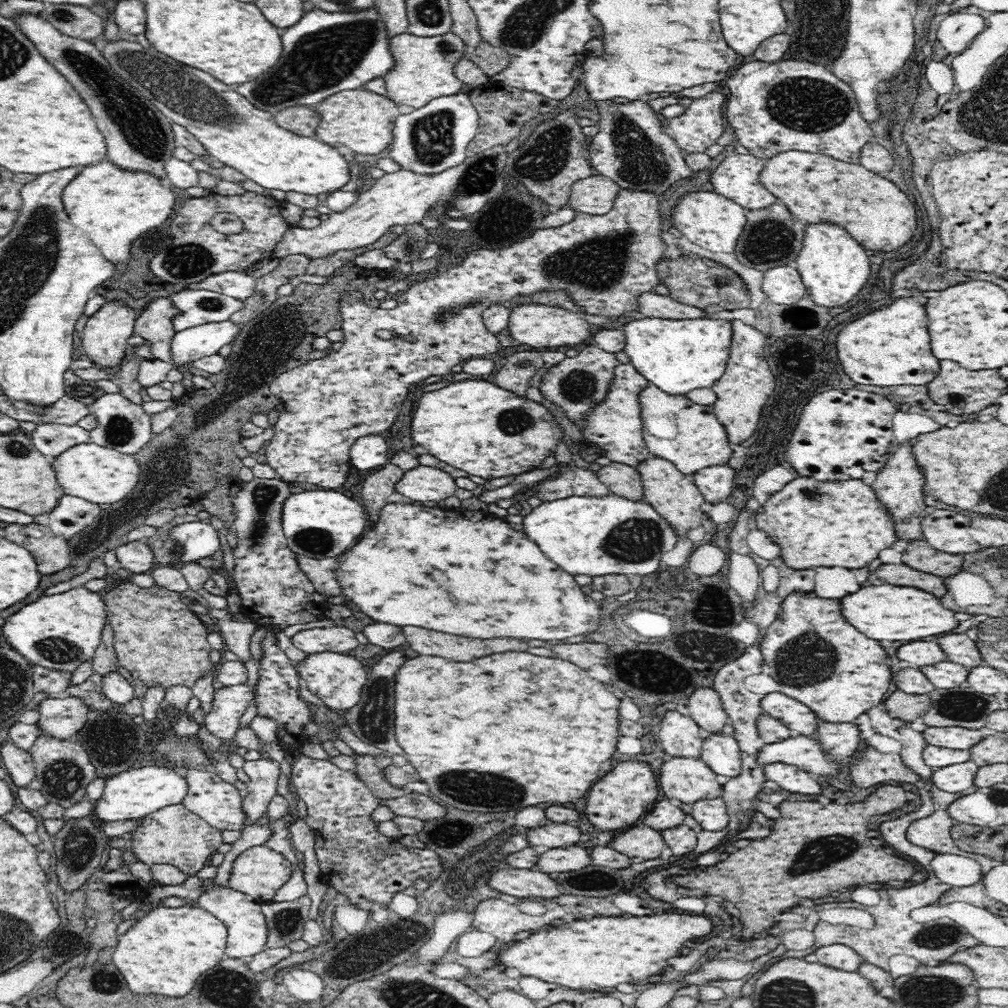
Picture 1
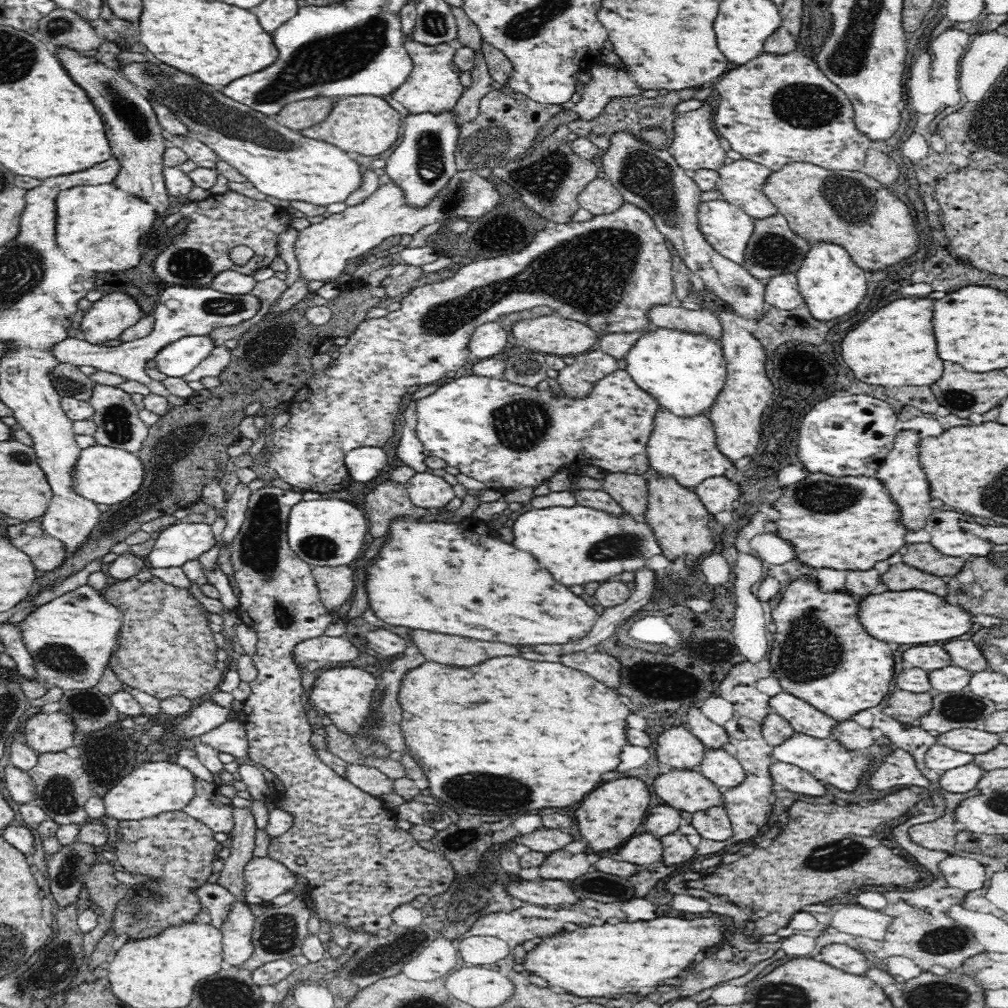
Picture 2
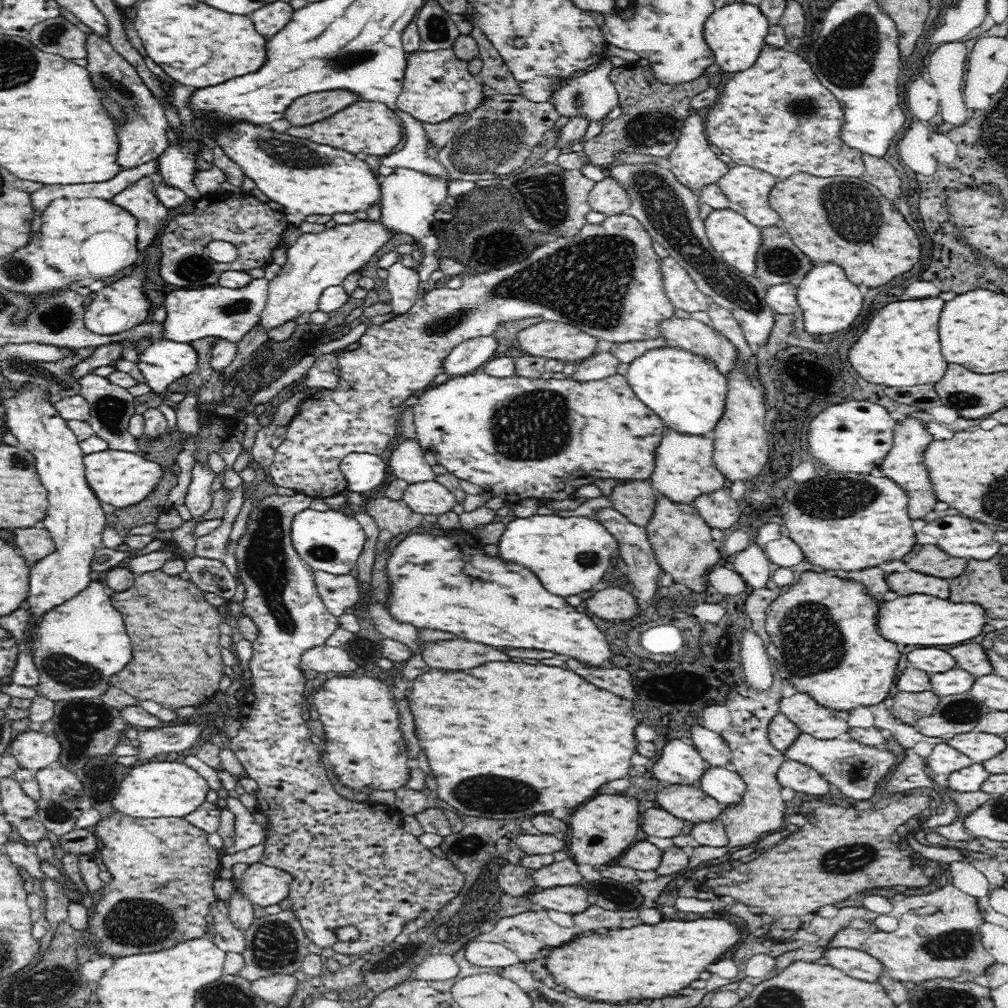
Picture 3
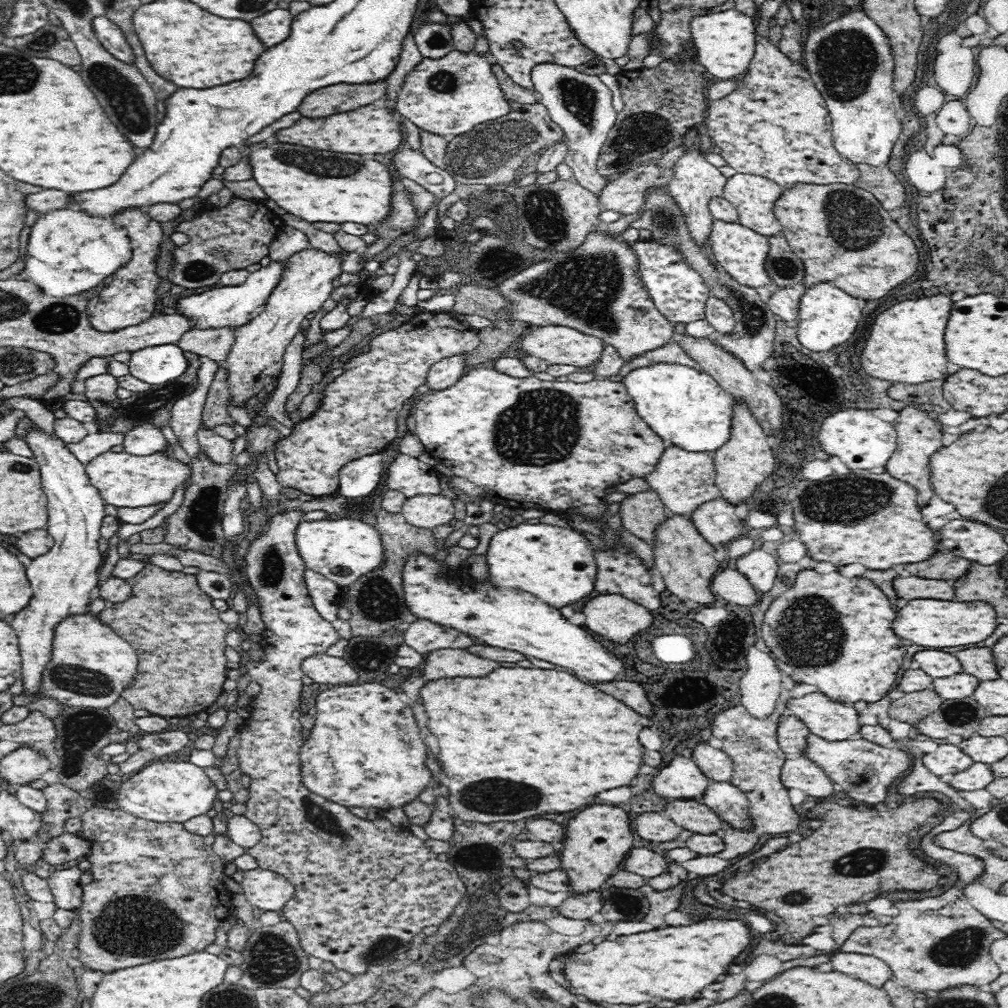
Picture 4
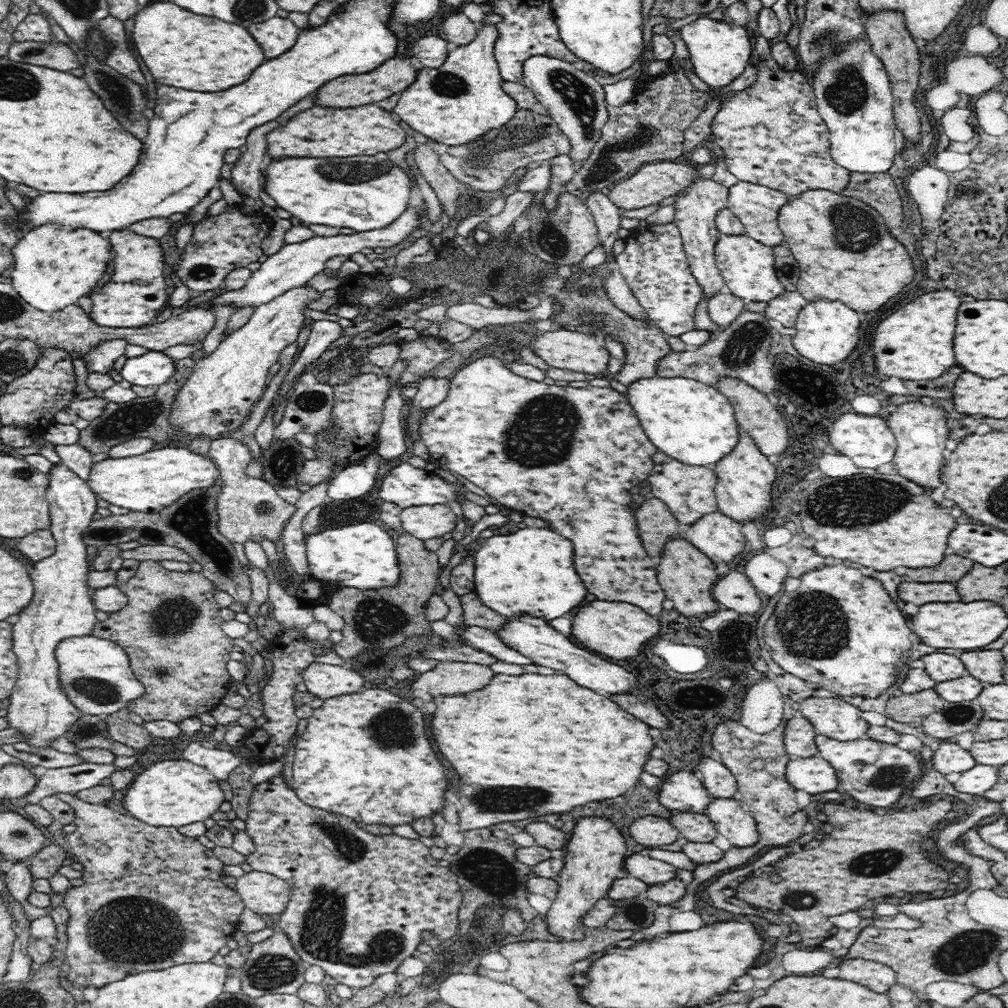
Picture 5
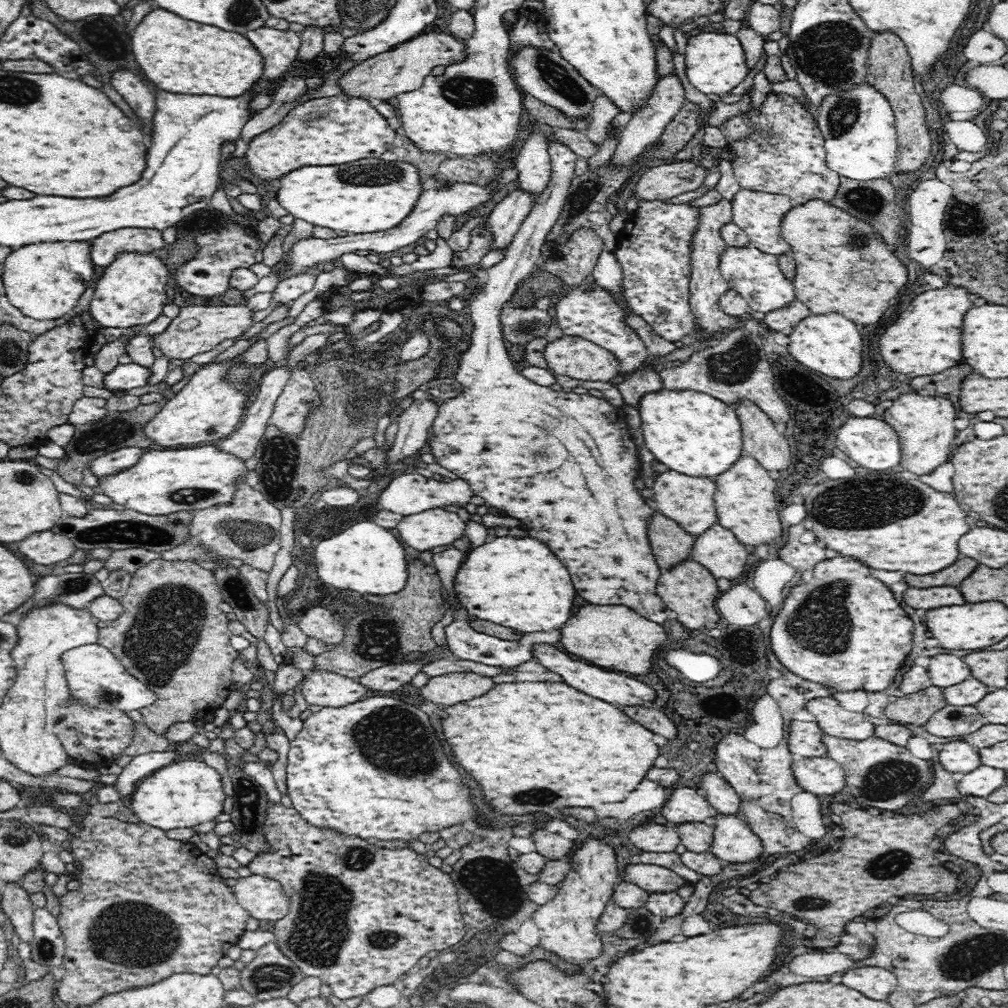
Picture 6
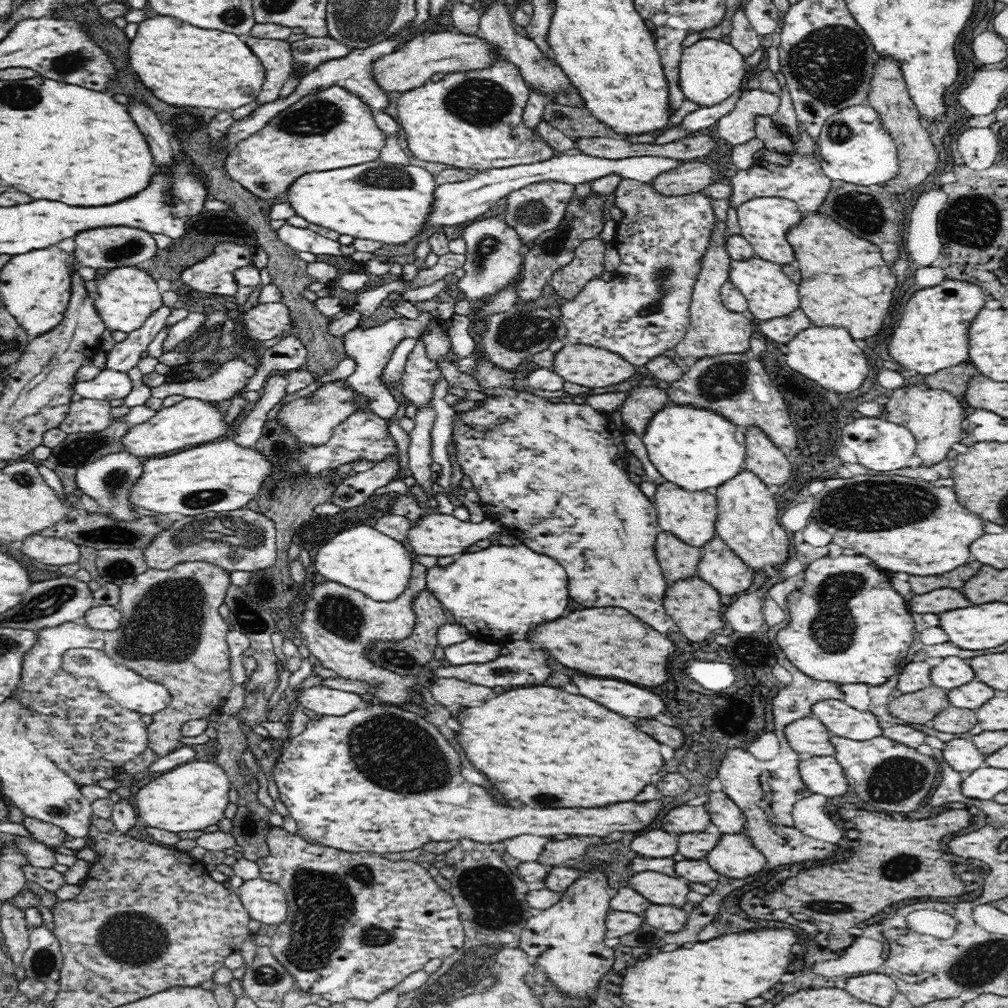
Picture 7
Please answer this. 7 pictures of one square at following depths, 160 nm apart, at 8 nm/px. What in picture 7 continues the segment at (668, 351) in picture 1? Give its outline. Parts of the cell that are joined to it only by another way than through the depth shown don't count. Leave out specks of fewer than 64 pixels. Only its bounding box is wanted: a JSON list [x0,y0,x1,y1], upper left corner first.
[641,403,745,492]

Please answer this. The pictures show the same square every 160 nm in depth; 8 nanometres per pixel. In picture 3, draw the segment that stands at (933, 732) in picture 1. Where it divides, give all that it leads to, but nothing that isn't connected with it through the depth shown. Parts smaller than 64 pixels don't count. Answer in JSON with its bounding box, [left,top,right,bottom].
[947,730,1006,763]

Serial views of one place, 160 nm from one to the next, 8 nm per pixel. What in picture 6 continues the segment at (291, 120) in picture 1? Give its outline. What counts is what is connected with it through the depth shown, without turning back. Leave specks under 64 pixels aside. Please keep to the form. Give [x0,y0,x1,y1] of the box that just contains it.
[338,32,465,101]

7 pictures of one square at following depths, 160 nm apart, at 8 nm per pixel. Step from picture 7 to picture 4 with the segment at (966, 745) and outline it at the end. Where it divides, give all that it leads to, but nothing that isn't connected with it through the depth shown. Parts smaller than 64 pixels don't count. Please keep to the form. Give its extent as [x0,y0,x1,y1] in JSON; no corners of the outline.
[923,743,973,776]

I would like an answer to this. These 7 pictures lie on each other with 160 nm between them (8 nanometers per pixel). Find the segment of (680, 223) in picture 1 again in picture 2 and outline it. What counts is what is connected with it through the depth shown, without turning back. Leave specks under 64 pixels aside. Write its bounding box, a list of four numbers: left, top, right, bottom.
[698,198,754,265]

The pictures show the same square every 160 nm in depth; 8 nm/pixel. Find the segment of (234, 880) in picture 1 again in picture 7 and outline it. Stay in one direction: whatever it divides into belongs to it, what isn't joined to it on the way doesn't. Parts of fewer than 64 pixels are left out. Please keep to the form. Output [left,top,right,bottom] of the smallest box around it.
[236,876,287,925]

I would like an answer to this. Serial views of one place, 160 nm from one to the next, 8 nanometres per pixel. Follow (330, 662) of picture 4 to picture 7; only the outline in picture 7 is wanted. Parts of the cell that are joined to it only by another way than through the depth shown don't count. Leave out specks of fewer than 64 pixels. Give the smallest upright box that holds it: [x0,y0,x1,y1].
[299,684,370,717]

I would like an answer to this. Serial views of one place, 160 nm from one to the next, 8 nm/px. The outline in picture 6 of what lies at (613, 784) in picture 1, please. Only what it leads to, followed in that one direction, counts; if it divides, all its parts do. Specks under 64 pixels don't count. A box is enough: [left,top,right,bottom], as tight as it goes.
[533,838,620,966]

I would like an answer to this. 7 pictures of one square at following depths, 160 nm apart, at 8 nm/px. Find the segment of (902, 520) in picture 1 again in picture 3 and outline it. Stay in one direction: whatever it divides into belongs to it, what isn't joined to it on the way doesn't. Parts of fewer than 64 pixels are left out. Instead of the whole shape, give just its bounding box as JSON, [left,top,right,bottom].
[879,416,938,520]

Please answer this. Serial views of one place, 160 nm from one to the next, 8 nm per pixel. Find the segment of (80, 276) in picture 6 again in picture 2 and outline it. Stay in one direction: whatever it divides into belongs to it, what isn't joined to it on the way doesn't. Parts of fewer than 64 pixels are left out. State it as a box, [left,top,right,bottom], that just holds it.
[56,184,158,272]

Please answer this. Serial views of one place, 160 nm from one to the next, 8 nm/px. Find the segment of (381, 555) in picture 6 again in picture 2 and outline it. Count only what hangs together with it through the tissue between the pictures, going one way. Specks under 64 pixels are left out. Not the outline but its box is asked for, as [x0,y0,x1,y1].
[287,499,369,567]

